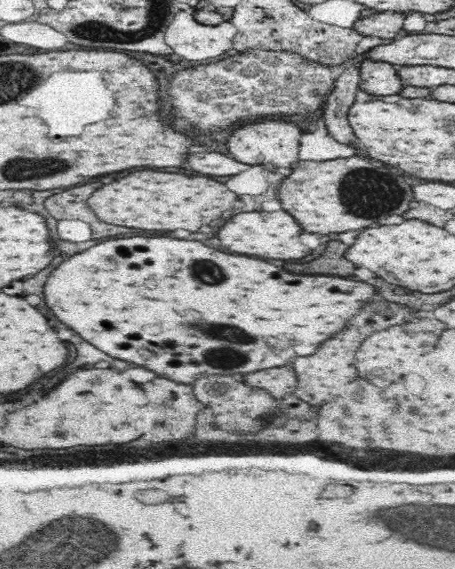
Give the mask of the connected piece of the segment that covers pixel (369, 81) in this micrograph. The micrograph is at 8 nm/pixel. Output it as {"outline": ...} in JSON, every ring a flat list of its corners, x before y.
{"outline":[[364,58,359,61,359,76,358,89,374,96,398,95,404,85,390,62]]}

